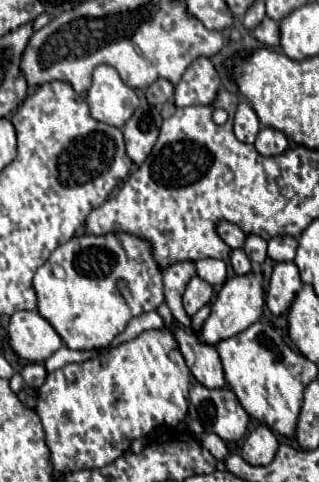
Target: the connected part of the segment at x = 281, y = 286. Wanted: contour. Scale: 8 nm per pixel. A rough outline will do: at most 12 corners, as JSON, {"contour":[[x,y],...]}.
{"contour":[[295,262],[273,268],[267,304],[273,314],[291,306],[303,286]]}

